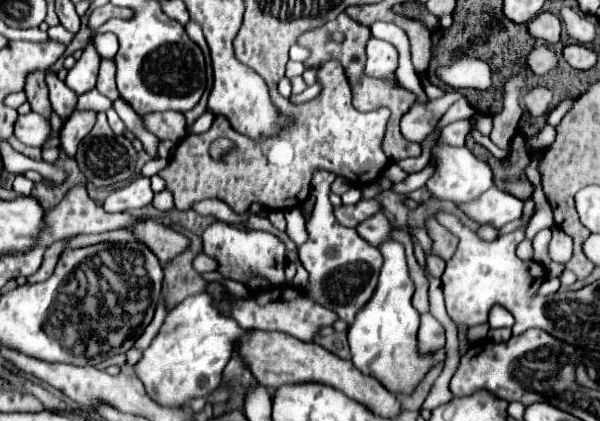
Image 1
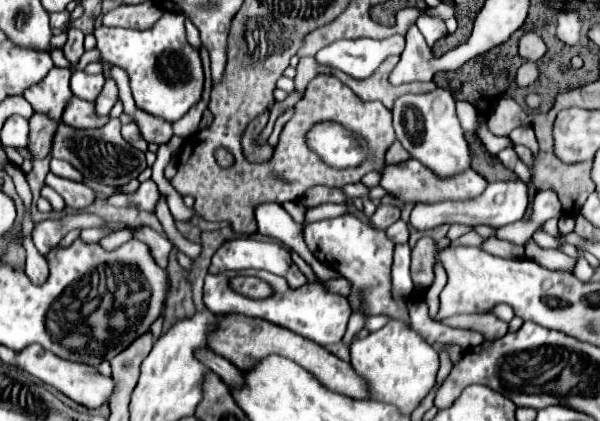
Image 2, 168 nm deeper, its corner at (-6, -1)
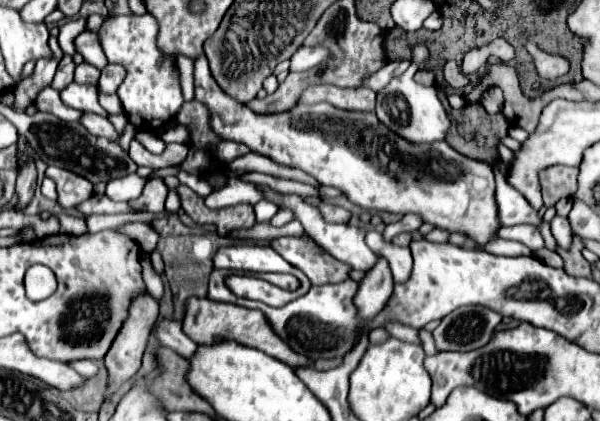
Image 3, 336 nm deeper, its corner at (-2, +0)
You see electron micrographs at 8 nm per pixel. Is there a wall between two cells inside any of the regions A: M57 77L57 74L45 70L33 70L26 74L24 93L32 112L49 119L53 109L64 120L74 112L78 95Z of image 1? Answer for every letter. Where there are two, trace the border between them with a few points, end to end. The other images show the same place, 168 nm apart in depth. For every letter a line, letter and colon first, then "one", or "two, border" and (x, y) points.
A: two, border (47, 72), (44, 81), (48, 100), (52, 108)

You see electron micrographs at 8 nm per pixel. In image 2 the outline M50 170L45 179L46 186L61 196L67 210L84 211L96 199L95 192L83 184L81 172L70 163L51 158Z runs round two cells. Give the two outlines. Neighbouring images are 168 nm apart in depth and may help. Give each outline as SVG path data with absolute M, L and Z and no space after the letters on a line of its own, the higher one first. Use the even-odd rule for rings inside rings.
M51 158L50 170L50 173L57 175L57 177L63 177L65 179L70 179L70 181L83 184L84 177L81 176L81 172L77 171L70 163Z
M50 172L47 173L45 183L61 196L65 201L67 210L71 212L84 211L96 199L95 192L84 184L57 177Z

